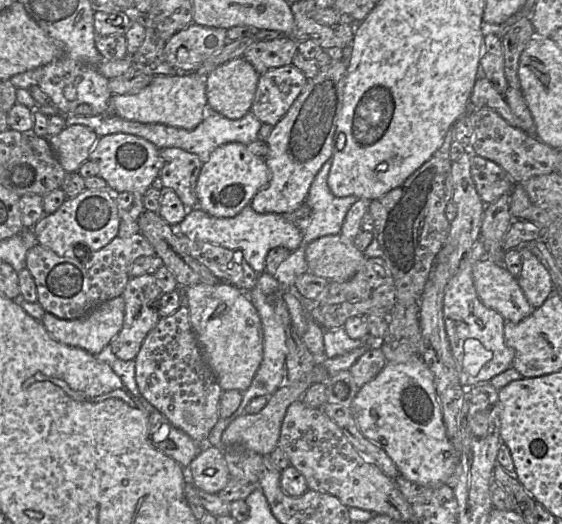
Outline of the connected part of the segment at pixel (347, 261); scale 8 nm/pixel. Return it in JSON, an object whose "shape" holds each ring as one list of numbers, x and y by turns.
{"shape":[[340,233,325,235,308,244,305,250,308,272,327,279,329,282,342,283,351,279,361,268,365,255,359,251,354,242,344,238]]}

